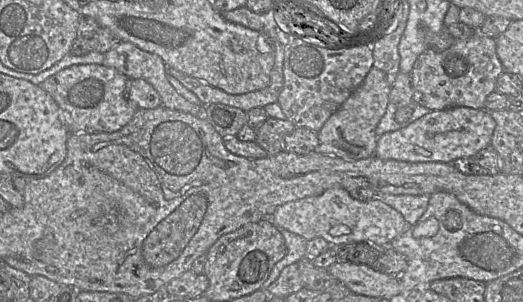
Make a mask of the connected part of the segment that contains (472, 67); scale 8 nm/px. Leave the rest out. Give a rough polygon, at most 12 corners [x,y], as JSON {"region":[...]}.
{"region":[[474,31],[426,50],[410,73],[430,111],[484,109],[504,68]]}

